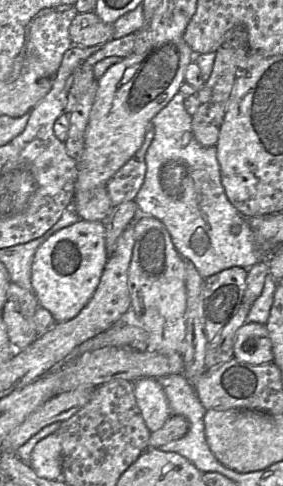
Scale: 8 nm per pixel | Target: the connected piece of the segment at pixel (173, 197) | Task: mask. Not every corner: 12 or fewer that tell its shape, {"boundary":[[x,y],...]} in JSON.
{"boundary":[[180,91],[151,120],[139,214],[202,278],[262,261]]}

